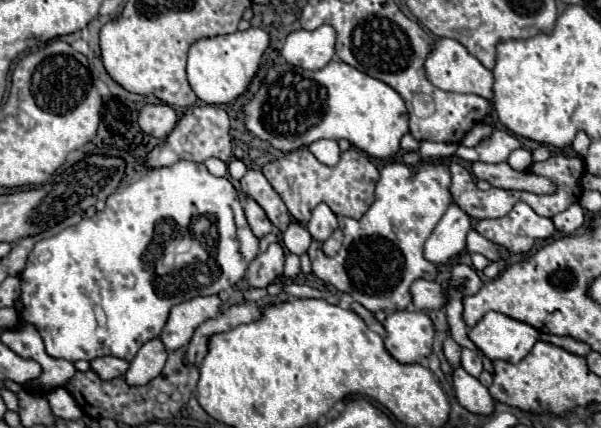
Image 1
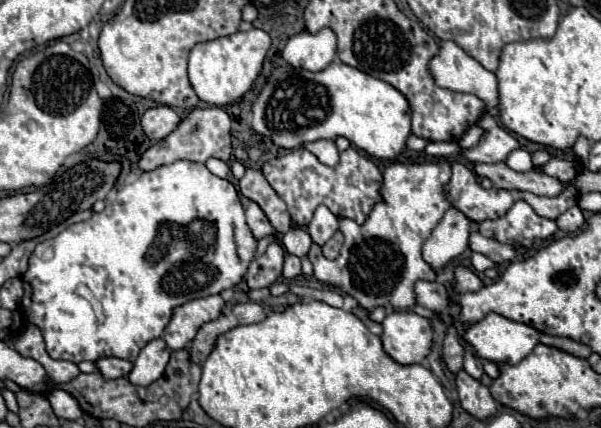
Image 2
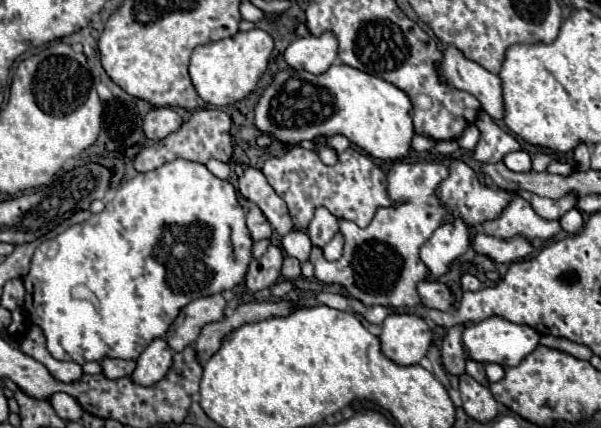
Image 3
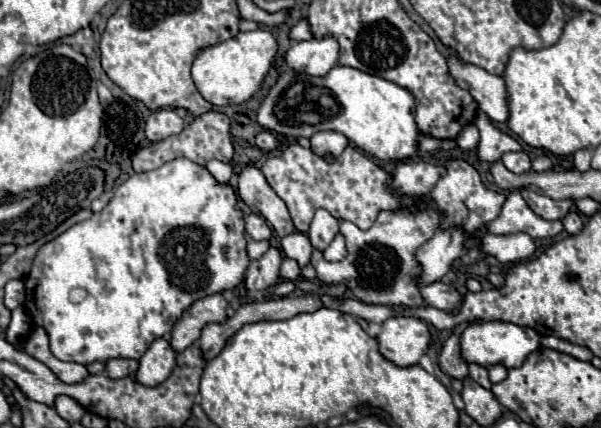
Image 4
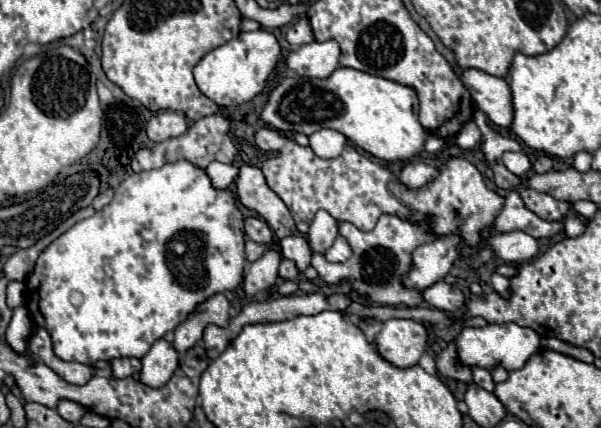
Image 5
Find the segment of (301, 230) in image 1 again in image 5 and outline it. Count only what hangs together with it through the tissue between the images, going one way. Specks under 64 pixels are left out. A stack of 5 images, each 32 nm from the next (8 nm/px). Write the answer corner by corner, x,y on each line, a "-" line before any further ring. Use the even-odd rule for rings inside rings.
300,234
286,236
286,238
282,238
280,246
282,246
282,256
288,260
294,260
300,272
304,272
310,266
312,248
304,236
300,236

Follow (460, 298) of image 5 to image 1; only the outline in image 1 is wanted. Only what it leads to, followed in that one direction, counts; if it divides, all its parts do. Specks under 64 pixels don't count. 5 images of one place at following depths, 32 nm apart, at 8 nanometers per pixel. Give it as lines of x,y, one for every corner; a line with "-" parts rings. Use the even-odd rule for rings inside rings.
422,278
410,284
410,296
412,296
412,306
418,310
436,310
444,304
442,286
436,282
422,280

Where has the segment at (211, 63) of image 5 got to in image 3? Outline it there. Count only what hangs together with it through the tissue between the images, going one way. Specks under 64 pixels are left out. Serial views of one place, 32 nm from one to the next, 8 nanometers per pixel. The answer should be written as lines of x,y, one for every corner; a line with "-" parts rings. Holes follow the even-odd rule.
254,28
250,32
238,32
230,38
222,38
210,44
194,48
190,56
190,80
198,96
210,106
228,106
246,98
258,84
260,76
266,70
274,40
268,32

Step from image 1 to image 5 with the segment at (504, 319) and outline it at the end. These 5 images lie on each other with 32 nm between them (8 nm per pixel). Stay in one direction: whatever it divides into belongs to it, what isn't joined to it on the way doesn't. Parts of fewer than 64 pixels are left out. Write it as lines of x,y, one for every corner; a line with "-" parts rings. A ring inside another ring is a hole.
514,322
468,326
456,338
456,346
458,346
458,360
466,366
480,366
488,370
504,366
506,370
518,370
528,362
532,354
540,350
540,336
532,328
522,328

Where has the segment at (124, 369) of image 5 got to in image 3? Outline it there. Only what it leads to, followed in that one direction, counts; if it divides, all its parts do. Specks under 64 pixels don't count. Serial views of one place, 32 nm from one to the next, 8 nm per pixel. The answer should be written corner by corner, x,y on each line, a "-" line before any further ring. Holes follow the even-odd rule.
104,358
100,360
102,366
102,374
106,378
122,378
122,376
130,376
136,368
134,360
120,360
120,358

